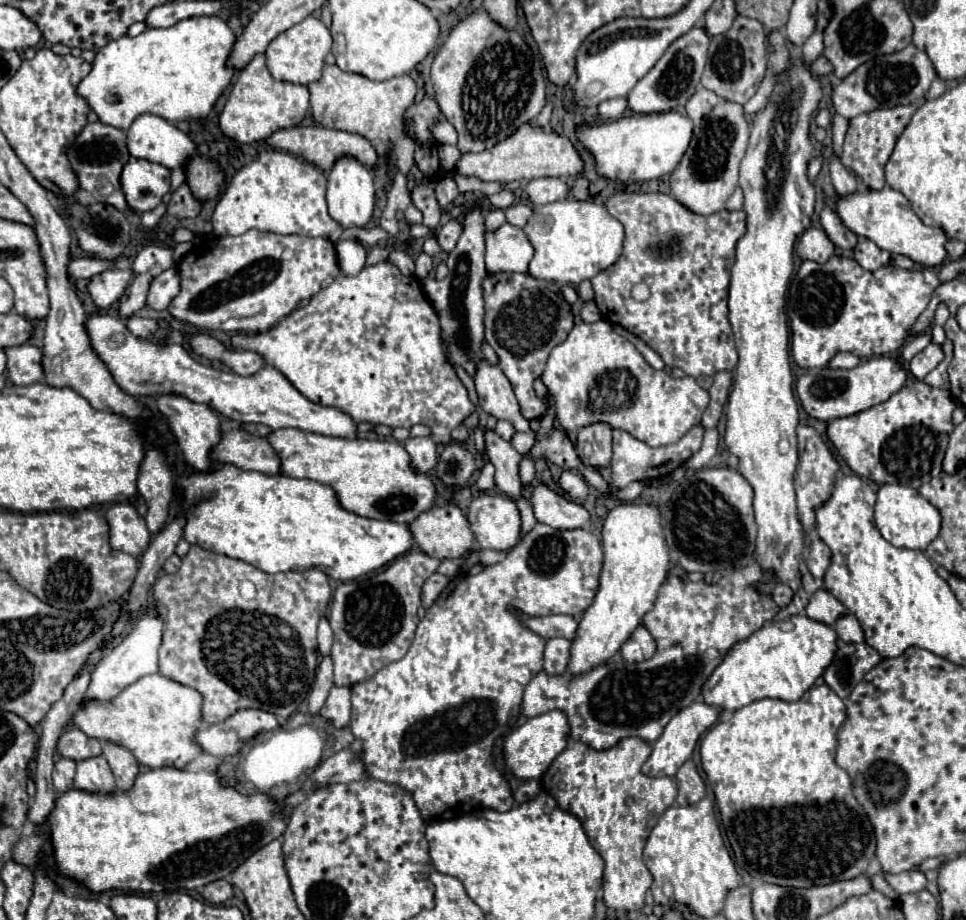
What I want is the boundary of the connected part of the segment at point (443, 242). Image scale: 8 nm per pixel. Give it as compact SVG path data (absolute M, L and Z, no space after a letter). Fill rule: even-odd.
M449 220L445 226L437 230L437 242L443 252L451 252L461 236L461 224L457 220Z

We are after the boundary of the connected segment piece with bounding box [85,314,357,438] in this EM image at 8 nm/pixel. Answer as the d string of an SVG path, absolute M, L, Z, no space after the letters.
M91 314L85 320L85 330L91 338L91 346L95 354L107 364L117 386L135 398L141 396L163 396L163 394L179 394L191 402L207 404L215 408L219 414L239 420L239 422L257 422L265 424L273 430L279 428L299 428L305 432L315 432L323 436L339 436L339 438L355 438L357 426L355 422L337 408L319 406L307 400L277 368L265 366L257 374L243 378L225 370L215 370L197 362L183 346L179 344L153 344L141 338L135 338L123 320L109 314Z

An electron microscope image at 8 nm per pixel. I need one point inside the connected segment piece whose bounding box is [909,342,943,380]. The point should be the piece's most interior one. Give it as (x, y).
(924, 362)

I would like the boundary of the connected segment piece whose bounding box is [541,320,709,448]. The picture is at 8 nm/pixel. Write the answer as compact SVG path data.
M605 320L575 324L567 340L553 348L541 380L555 396L557 418L567 434L573 436L585 424L607 422L651 448L677 442L701 422L701 414L709 404L709 392L695 378L673 378L663 370L653 370L637 348L613 332Z

